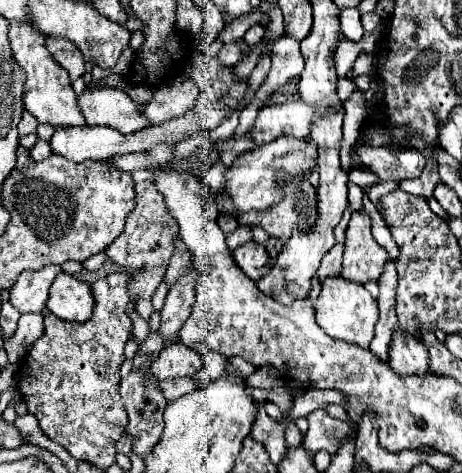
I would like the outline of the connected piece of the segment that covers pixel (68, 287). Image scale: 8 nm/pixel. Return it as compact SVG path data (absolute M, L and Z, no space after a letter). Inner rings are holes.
M61 272L49 290L47 308L61 320L85 322L93 314L93 304L95 298L91 292L91 284L85 280L77 280L67 272Z

